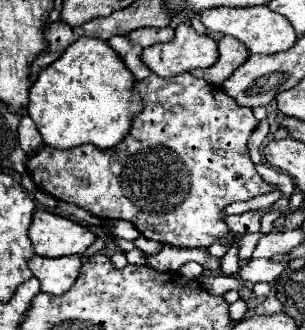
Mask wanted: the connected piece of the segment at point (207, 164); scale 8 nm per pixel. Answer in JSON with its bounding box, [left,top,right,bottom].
[28,73,274,248]

